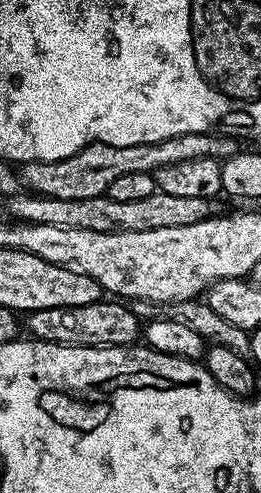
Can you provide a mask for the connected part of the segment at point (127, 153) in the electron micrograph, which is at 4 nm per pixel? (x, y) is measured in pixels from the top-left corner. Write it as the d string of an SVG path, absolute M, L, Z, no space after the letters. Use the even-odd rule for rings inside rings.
M180 134L176 138L168 138L151 144L140 146L108 146L107 144L90 144L68 158L60 158L56 162L36 162L23 164L20 168L20 180L26 184L31 193L52 198L96 198L106 195L108 186L116 182L124 174L144 174L155 172L157 168L172 166L176 162L188 162L192 158L214 157L215 160L227 160L240 151L240 144L233 135L211 134Z

